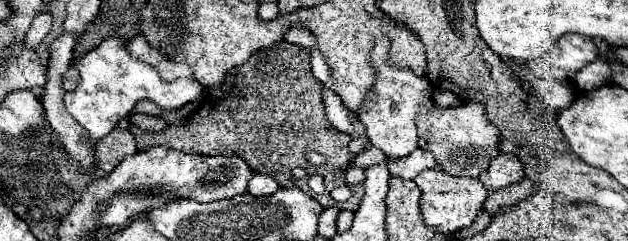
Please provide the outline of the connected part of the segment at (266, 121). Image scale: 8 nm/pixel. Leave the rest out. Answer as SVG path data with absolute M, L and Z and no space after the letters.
M280 41L272 45L266 63L262 63L258 53L254 53L246 65L228 73L224 85L206 89L200 107L188 117L186 125L168 125L162 133L146 133L132 125L130 133L136 137L138 151L147 151L158 145L196 155L238 155L254 171L272 175L280 187L294 185L308 195L314 193L308 187L308 179L318 173L326 185L326 193L316 193L320 205L356 211L364 197L362 185L350 185L352 197L346 203L338 203L330 197L334 187L348 185L342 175L354 155L348 151L350 137L336 131L326 121L320 93L322 85L310 69L310 53L298 45Z

